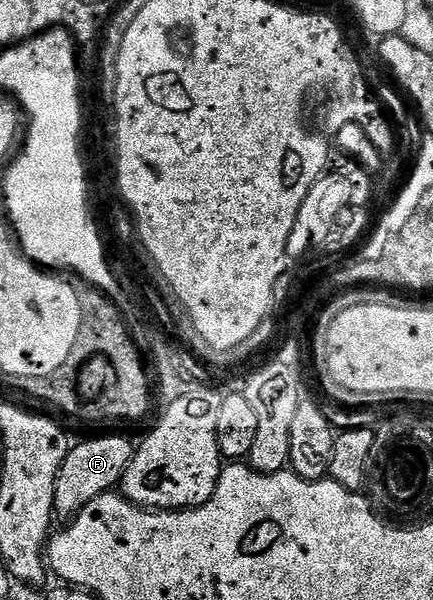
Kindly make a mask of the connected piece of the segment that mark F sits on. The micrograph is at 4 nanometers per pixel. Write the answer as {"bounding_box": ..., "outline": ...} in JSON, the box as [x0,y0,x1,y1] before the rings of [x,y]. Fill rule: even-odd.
{"bounding_box":[54,435,135,516],"outline":[[[101,435],[98,439],[85,439],[81,444],[70,446],[67,457],[59,469],[59,477],[55,481],[55,505],[54,512],[58,516],[76,516],[77,512],[83,510],[86,505],[95,497],[112,492],[125,476],[125,471],[129,468],[129,462],[133,460],[135,443],[129,439],[124,439],[121,435]]]}

